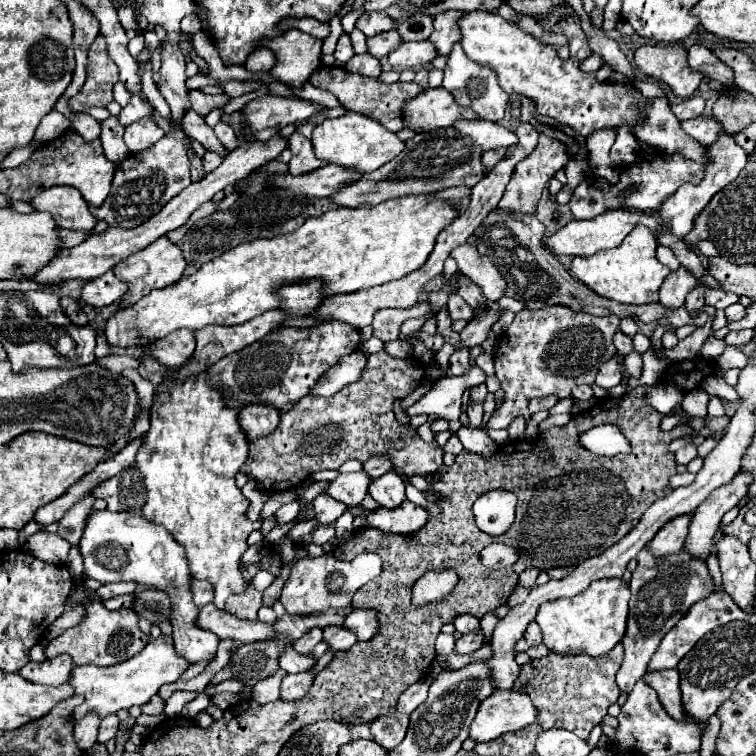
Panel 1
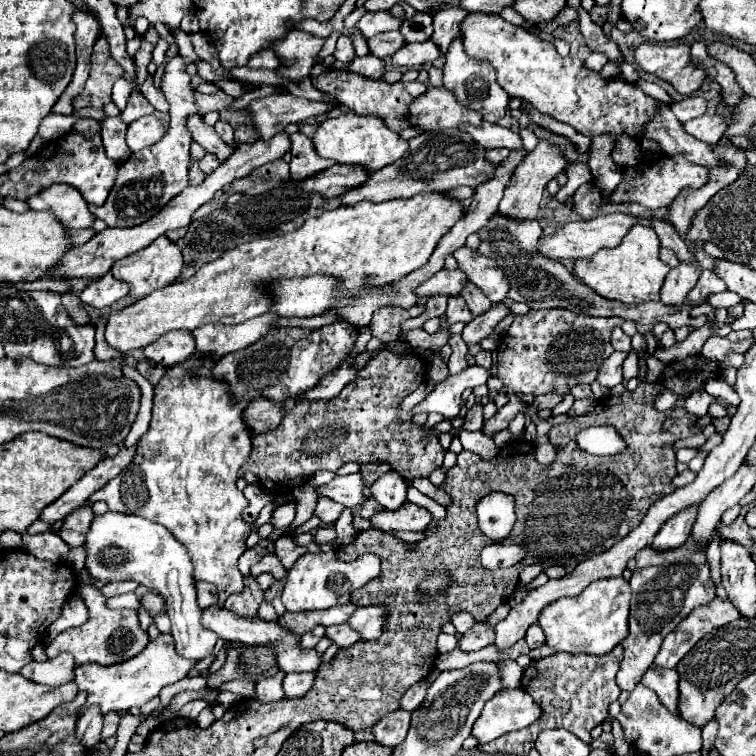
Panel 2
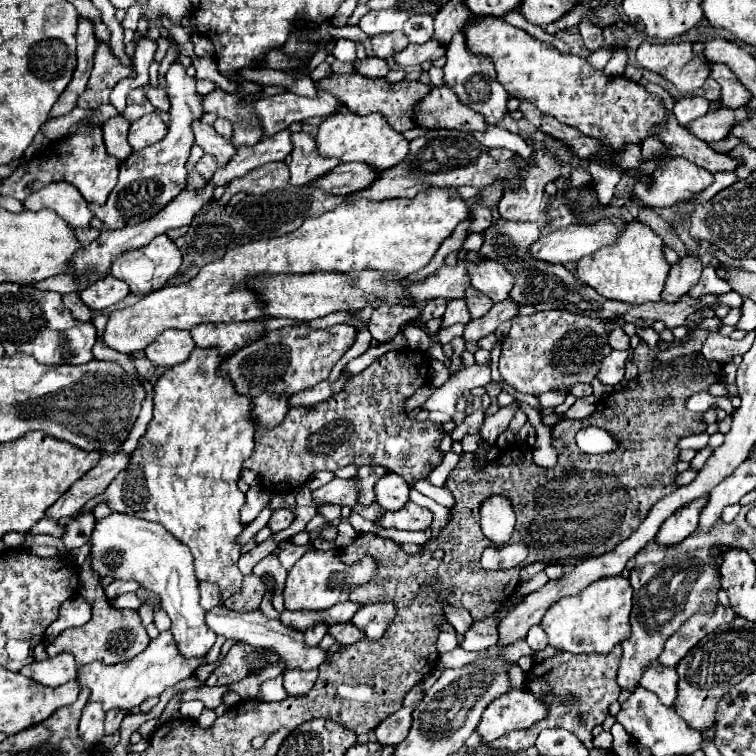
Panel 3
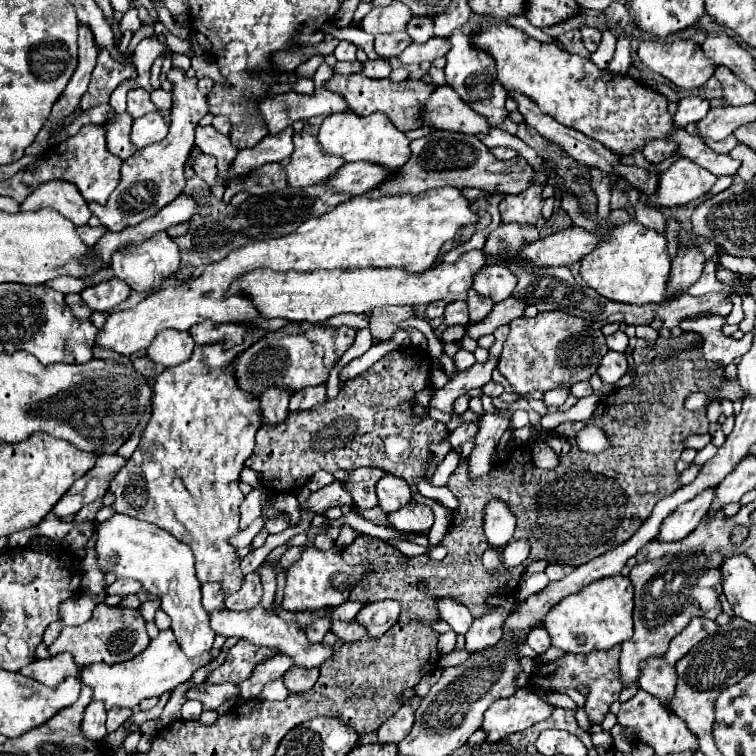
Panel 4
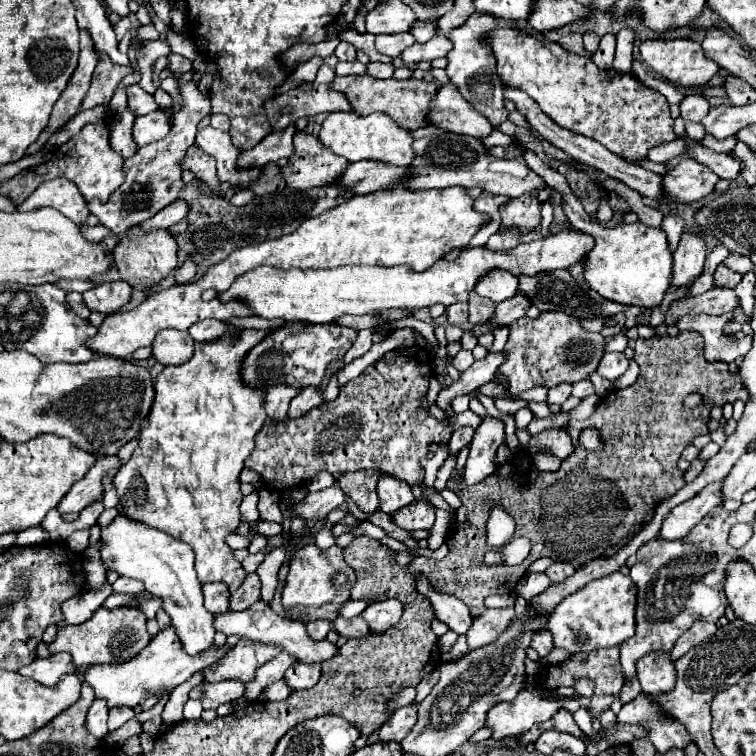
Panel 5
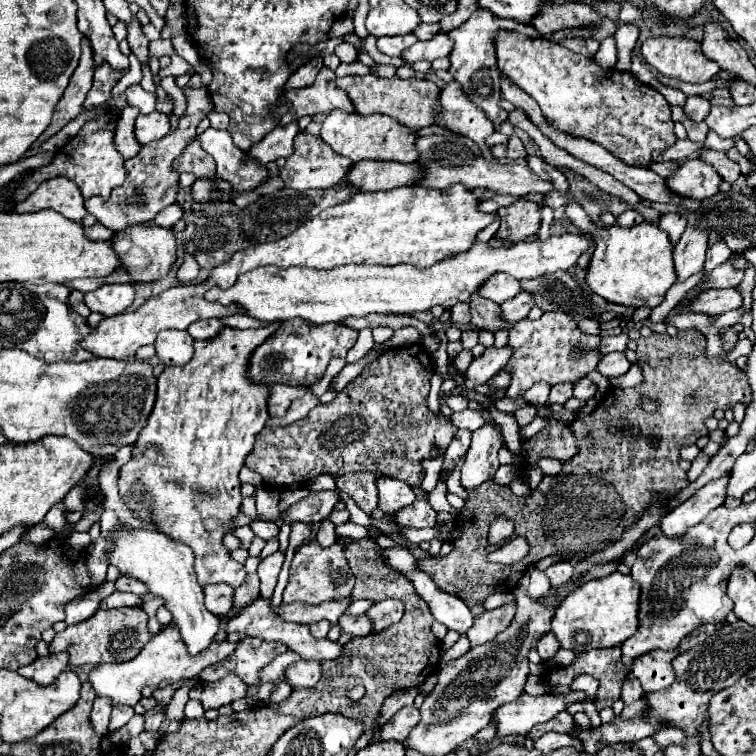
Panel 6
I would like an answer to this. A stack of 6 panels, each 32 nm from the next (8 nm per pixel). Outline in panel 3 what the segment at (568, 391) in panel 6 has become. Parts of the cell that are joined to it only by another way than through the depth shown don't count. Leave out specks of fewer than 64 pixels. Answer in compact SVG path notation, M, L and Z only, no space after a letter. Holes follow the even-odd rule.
M546 392L540 396L540 402L544 408L556 408L566 400L566 392Z

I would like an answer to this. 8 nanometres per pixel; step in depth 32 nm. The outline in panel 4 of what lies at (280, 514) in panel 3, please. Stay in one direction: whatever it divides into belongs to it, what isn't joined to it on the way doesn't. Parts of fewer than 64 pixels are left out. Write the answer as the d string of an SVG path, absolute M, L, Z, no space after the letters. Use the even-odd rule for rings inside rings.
M282 514L278 520L266 520L264 522L264 530L268 532L268 534L278 534L278 532L282 532L282 530L286 530L288 528L288 524L286 524L286 516Z

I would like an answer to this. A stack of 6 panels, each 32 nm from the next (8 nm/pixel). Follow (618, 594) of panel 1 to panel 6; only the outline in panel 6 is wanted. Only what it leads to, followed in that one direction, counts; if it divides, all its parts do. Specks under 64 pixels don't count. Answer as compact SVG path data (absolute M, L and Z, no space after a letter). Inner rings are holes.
M612 572L606 578L590 580L574 590L552 618L552 632L556 634L562 648L574 652L588 652L596 648L612 648L628 640L638 630L638 608L640 608L640 584L632 576Z

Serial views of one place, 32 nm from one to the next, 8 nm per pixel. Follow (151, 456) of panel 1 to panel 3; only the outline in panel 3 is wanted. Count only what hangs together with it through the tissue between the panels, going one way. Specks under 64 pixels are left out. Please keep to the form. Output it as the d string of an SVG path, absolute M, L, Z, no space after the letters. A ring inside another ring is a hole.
M194 348L186 362L168 368L158 378L158 382L154 384L154 418L150 420L146 434L140 438L128 466L110 482L104 494L87 502L79 511L79 514L93 512L97 504L108 502L112 512L116 510L150 522L158 522L174 538L178 538L192 550L196 578L200 582L218 584L224 598L238 592L242 586L242 572L238 570L240 546L236 546L234 540L244 530L240 524L240 508L246 498L238 490L236 480L240 478L244 460L250 458L254 450L256 432L256 422L250 414L254 402L248 400L248 396L240 396L232 388L228 376L220 374L218 370L226 358L228 356L212 352L212 348L208 348L208 352L204 352L204 348Z

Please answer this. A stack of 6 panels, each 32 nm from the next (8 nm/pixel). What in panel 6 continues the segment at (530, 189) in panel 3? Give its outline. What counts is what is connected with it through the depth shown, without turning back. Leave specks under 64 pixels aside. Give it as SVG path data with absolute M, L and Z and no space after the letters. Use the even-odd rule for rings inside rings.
M518 200L508 208L498 210L500 228L494 238L504 242L522 242L528 236L538 234L540 206L528 200Z

